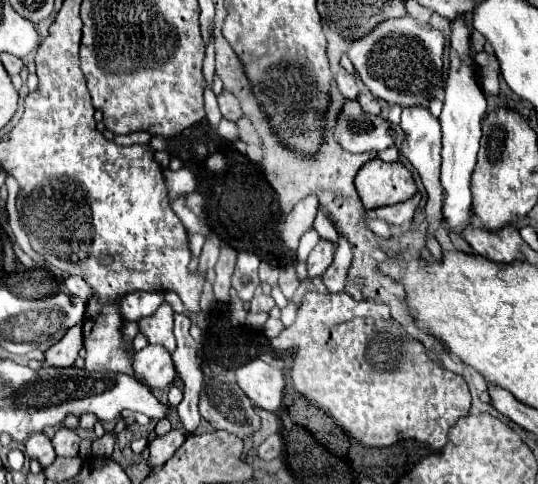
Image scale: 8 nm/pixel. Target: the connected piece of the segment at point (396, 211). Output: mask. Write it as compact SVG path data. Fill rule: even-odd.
M416 194L414 198L410 198L410 200L402 202L402 204L384 206L384 208L374 210L374 218L384 220L384 222L388 222L388 224L392 224L392 226L402 226L402 224L406 224L406 222L412 220L418 202L420 202L420 194Z

